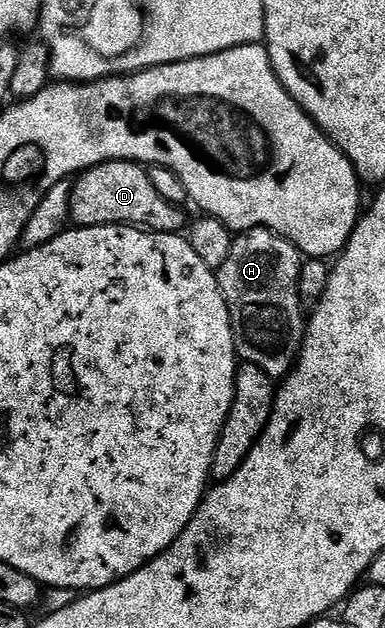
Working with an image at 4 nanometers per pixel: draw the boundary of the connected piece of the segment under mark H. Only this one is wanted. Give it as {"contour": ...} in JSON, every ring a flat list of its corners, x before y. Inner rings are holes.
{"contour":[[252,228,248,232,235,235,234,241,232,242,232,251,228,253,228,262,224,262,224,266,216,269,218,285,224,294,224,302,230,308,230,321,234,327,234,348,238,351,239,361,260,366,260,370,264,370,264,374,275,378,285,378,293,372,294,366,298,362,298,353,301,352,302,344,306,340,308,312,302,309,304,307,304,301,300,294,300,270,302,269,303,263,304,257,295,244,291,244,289,240,286,240,283,236,278,236,268,228]]}

